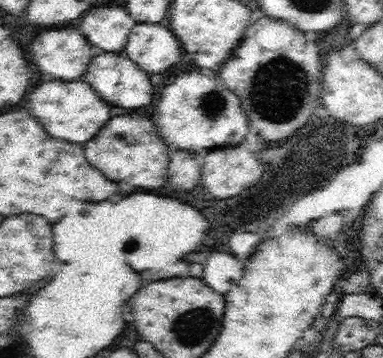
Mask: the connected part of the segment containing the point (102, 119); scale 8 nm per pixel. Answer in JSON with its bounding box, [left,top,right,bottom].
[29,78,111,143]

